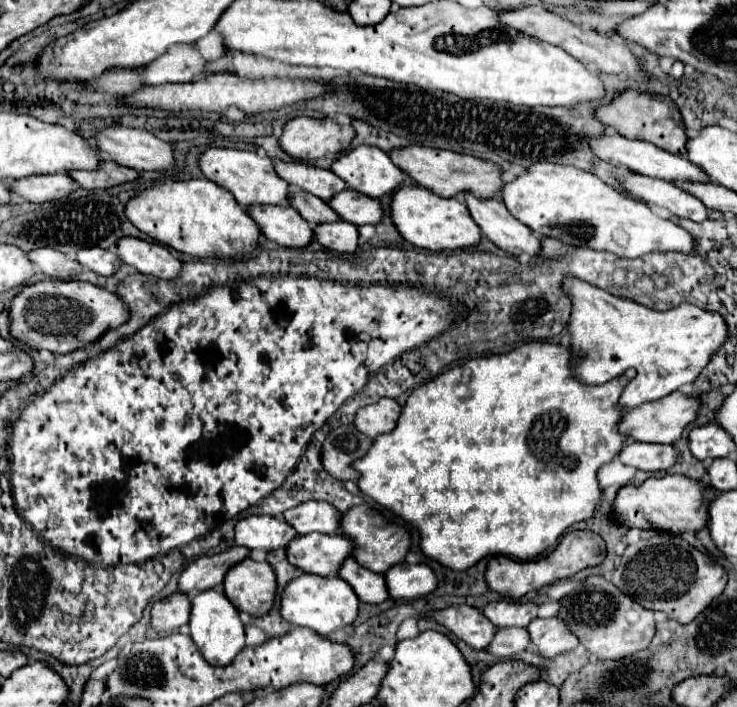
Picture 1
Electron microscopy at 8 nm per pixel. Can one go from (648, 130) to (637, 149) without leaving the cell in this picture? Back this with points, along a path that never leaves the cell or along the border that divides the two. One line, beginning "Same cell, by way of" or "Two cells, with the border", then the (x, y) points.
Two cells, with the border (613, 131), (625, 138), (633, 140), (643, 139), (645, 142), (654, 144), (657, 148), (662, 148), (677, 156), (685, 154)

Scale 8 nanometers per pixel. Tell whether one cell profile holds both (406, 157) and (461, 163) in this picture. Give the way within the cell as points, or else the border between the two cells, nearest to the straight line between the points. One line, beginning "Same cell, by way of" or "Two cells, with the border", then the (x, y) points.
Same cell, by way of (425, 167)

